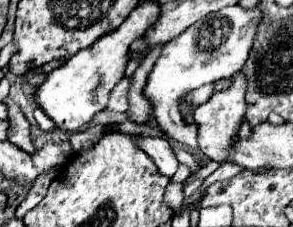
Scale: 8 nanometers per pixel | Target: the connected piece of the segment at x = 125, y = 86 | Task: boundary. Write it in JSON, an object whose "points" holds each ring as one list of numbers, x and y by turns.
{"points":[[122,78,122,82,116,84,116,88,112,90,112,96,110,96,110,102,108,102,108,110,114,110,114,112,128,112,128,92,130,92,130,82,132,78]]}

